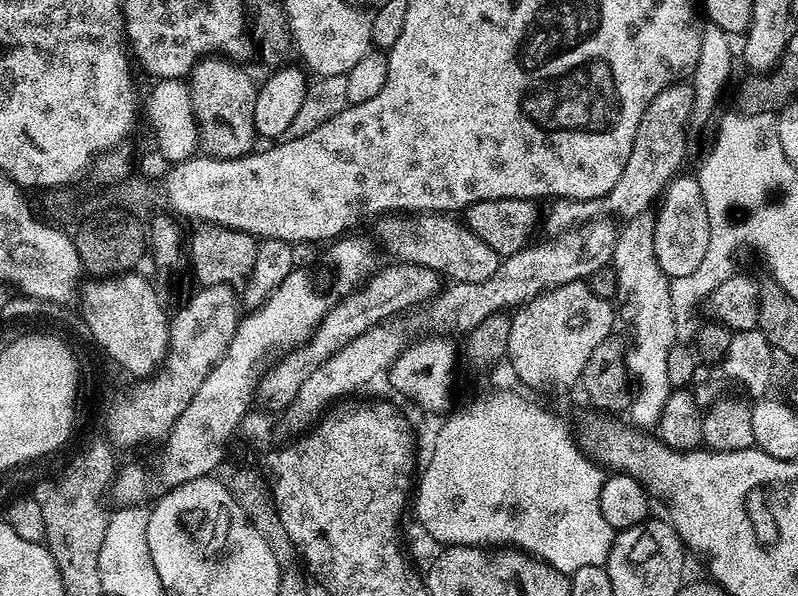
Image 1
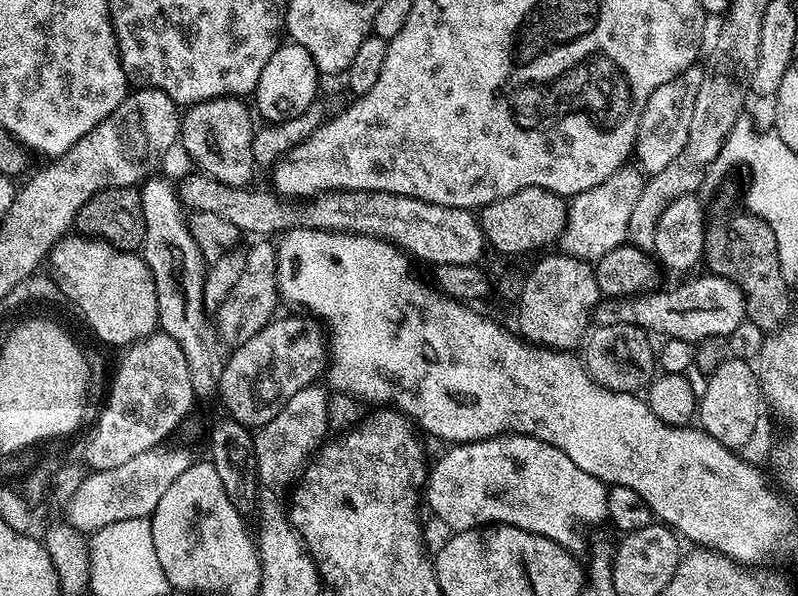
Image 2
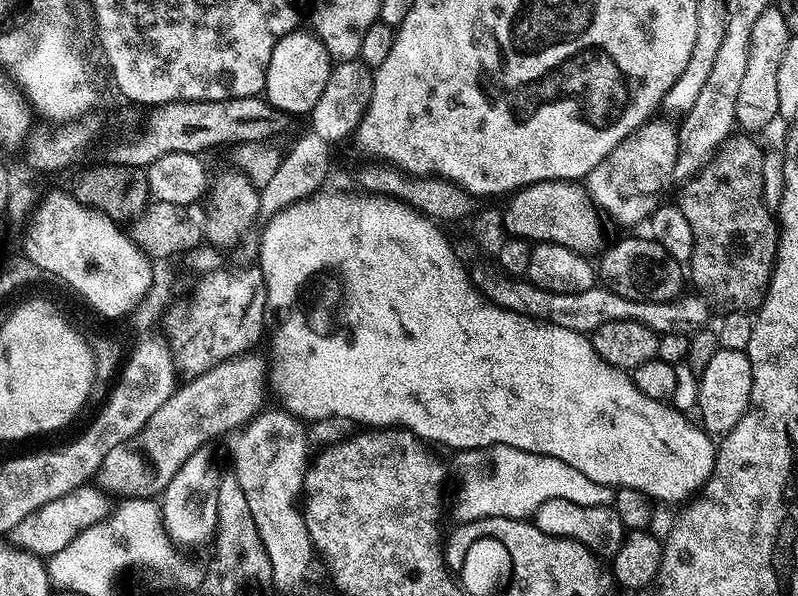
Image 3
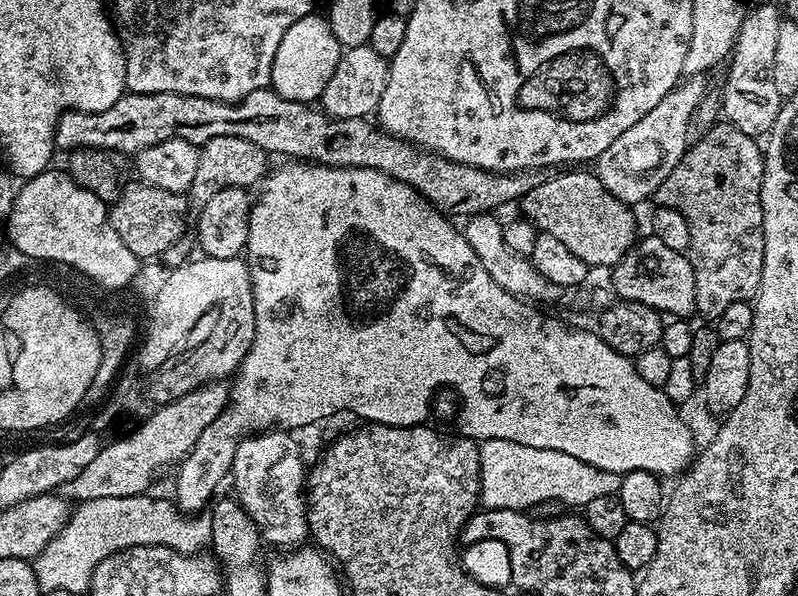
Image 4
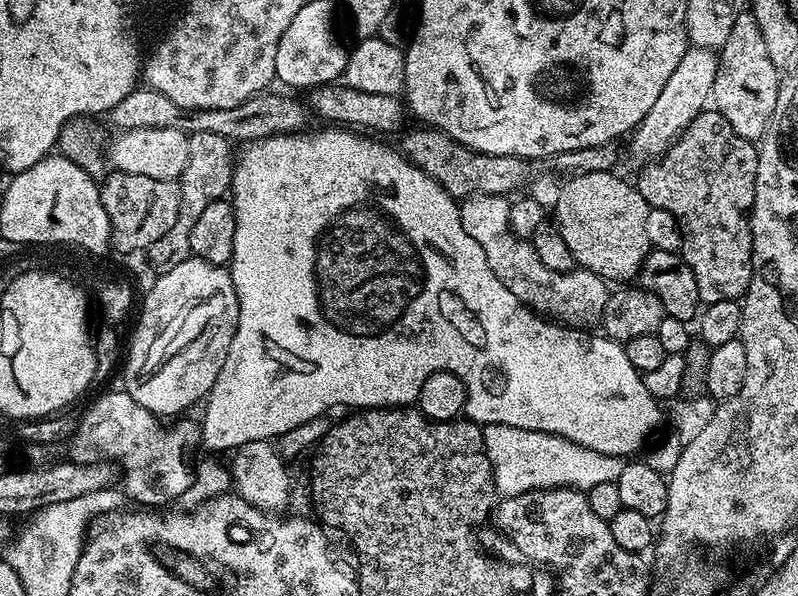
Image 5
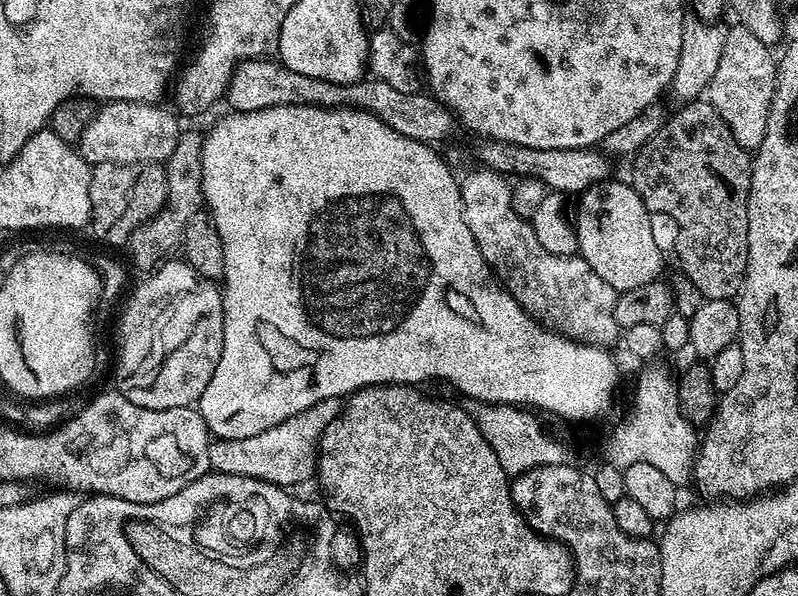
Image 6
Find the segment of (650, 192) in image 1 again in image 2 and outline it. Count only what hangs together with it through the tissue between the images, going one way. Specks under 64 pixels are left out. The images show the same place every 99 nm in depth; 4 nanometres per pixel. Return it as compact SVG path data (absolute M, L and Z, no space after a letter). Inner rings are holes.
M700 66L690 67L681 76L658 86L658 90L650 94L642 110L642 118L638 118L634 145L635 163L640 171L649 177L657 176L662 170L666 170L666 166L670 166L670 162L678 158L682 146L686 146L690 121L694 119L694 102L698 99L698 89L701 88L705 75L705 69L700 69Z

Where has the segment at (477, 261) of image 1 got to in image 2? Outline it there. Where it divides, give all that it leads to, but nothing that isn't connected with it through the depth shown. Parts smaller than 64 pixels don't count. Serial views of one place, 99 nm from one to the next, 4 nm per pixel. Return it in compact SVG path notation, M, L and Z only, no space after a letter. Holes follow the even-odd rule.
M203 174L188 176L178 184L180 201L185 209L192 212L213 212L222 214L222 218L230 218L241 233L257 232L260 236L283 234L290 228L322 228L330 232L351 232L354 236L373 236L395 244L401 252L407 252L409 257L417 261L425 260L429 266L445 264L446 266L466 266L476 264L479 256L486 252L486 241L475 211L466 208L451 208L438 206L430 202L422 202L418 198L410 198L393 192L326 192L311 201L309 208L299 208L299 203L289 202L279 195L268 192L255 192L255 187L245 186L231 188L214 178Z

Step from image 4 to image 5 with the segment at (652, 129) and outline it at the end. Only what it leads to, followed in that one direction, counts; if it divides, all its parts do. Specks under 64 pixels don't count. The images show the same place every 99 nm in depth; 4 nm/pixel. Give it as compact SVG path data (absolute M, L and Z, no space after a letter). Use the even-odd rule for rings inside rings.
M695 46L688 47L686 54L682 54L682 62L678 62L674 74L670 74L670 79L666 81L666 86L662 86L662 94L658 94L658 99L654 101L654 106L650 106L650 114L646 114L646 118L642 118L642 122L636 125L634 131L631 133L630 139L632 141L629 142L628 148L632 151L634 159L640 160L639 162L648 162L653 158L663 156L664 151L686 130L686 126L690 126L692 119L699 112L705 111L712 94L717 63L718 56L713 49Z

